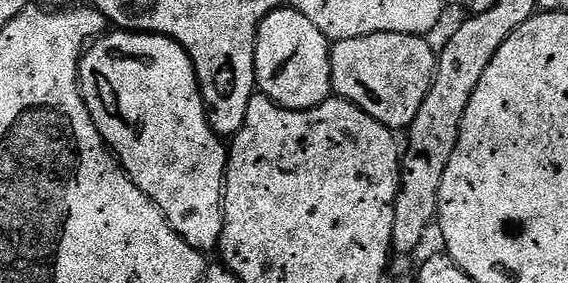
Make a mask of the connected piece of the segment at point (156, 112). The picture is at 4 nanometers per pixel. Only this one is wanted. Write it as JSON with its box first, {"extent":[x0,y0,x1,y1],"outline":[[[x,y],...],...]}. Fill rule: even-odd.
{"extent":[79,30,228,253],"outline":[[[112,30],[102,37],[96,38],[83,52],[83,58],[79,60],[79,88],[83,94],[83,103],[89,109],[93,125],[101,133],[103,142],[107,144],[112,155],[115,156],[120,168],[161,209],[163,216],[167,218],[167,224],[176,231],[183,240],[193,249],[204,253],[213,252],[218,248],[219,238],[223,235],[223,184],[227,177],[227,153],[228,148],[224,140],[215,134],[214,129],[207,120],[207,104],[203,102],[203,94],[199,88],[199,78],[195,72],[193,61],[187,55],[187,50],[179,43],[174,43],[167,35],[152,35],[142,31]]]}

